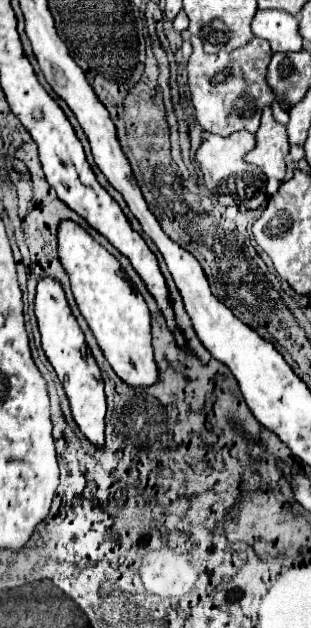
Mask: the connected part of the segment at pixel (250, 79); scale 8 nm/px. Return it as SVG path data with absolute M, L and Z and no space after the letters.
M192 36L190 44L194 48L188 58L188 88L192 96L192 106L196 112L196 122L210 134L230 136L236 130L256 132L260 126L260 114L270 102L260 102L264 96L272 96L266 84L266 66L270 60L270 44L262 38L252 38L244 48L234 52L206 54L202 42Z

